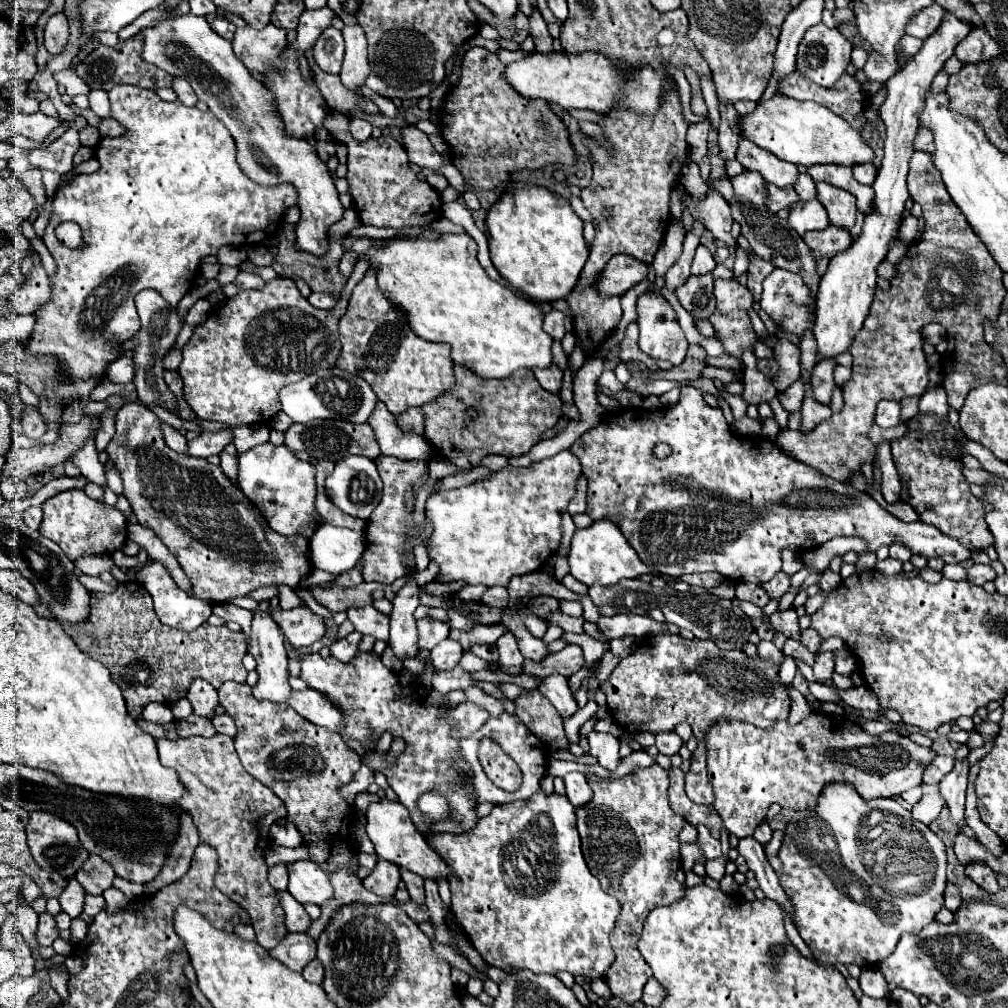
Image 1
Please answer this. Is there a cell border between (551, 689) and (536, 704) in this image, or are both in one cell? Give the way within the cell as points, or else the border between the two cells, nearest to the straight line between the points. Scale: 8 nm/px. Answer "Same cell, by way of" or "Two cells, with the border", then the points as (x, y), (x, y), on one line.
Two cells, with the border (538, 688), (539, 692), (555, 706), (564, 721)

